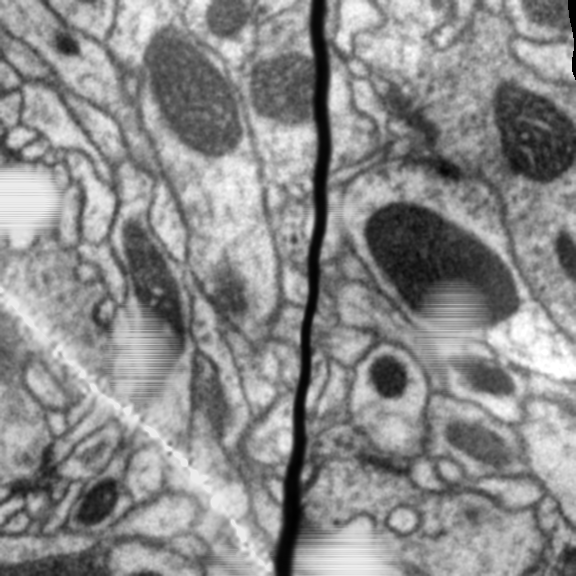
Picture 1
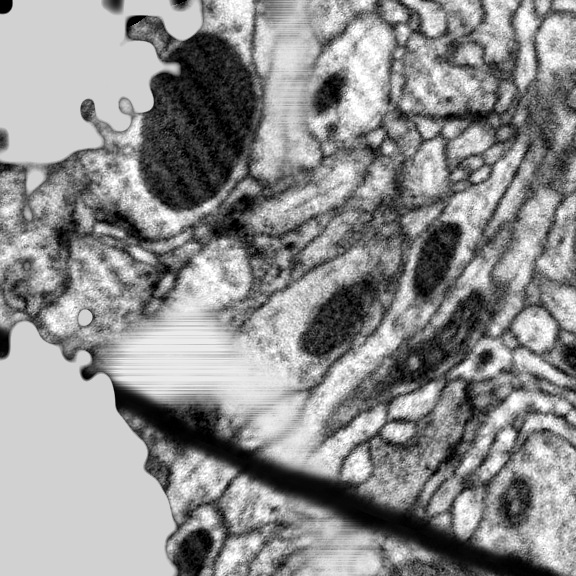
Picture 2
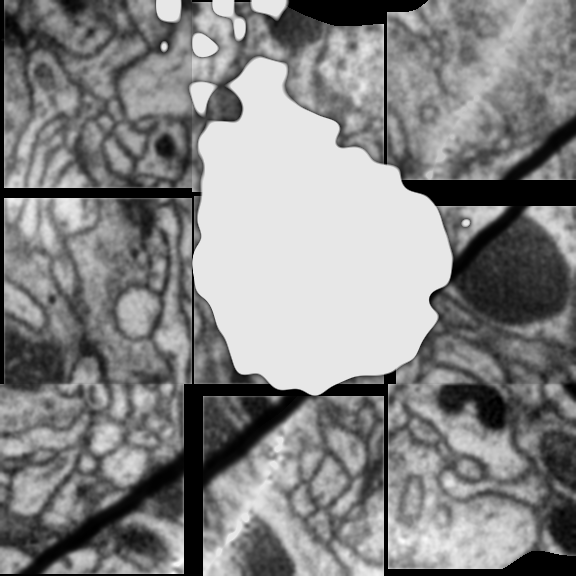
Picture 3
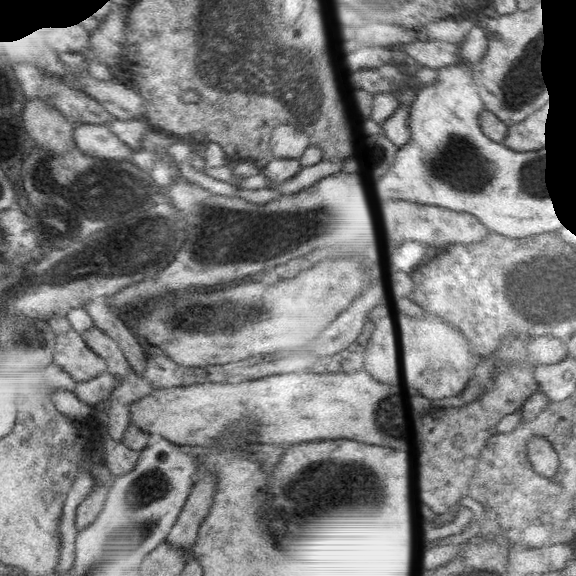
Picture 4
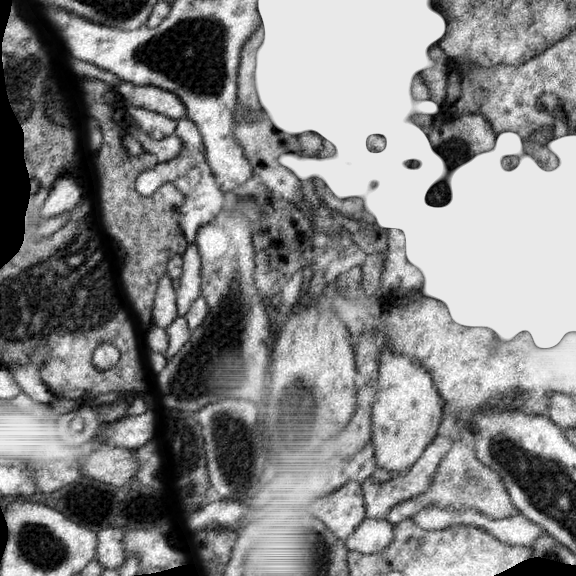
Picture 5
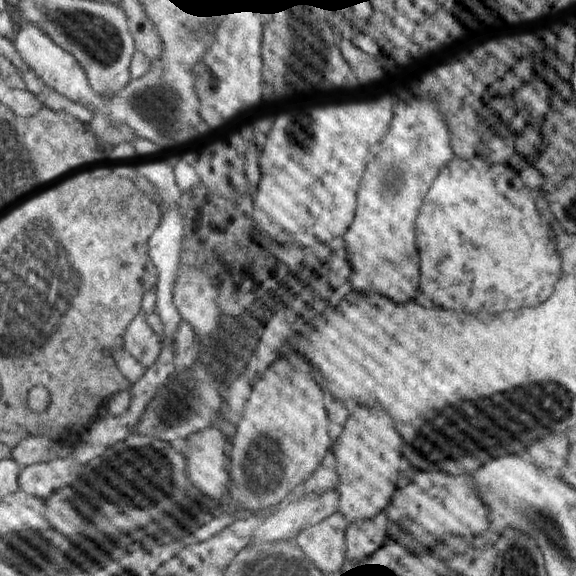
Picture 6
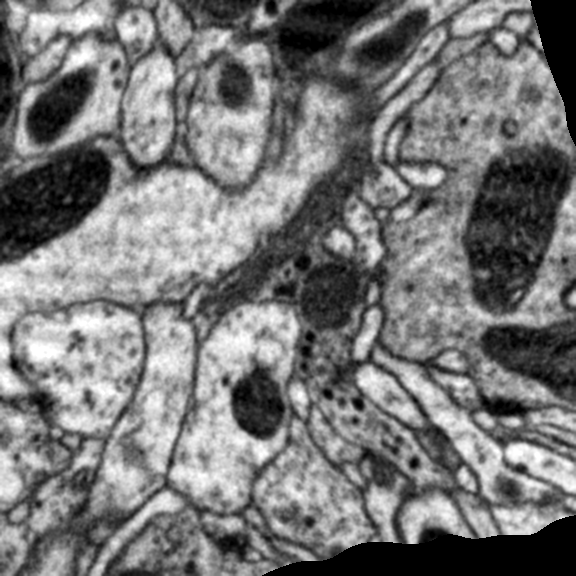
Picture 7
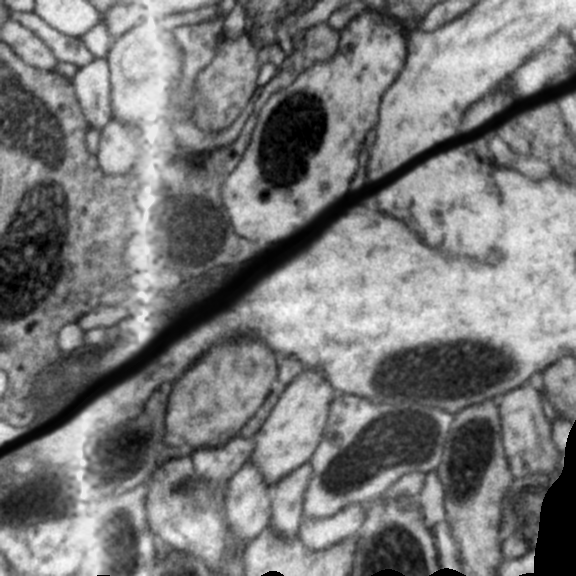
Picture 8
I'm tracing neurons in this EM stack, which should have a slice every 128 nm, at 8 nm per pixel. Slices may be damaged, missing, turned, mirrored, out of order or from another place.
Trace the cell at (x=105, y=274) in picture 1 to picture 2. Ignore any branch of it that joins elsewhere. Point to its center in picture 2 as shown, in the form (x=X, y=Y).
(x=324, y=462)

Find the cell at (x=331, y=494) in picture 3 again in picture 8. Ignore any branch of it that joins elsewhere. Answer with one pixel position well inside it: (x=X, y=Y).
(x=248, y=502)

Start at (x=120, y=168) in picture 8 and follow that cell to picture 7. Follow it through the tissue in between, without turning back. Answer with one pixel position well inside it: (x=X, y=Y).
(x=502, y=485)

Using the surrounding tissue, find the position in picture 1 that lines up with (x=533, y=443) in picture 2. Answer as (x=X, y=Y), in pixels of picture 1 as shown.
(x=44, y=436)

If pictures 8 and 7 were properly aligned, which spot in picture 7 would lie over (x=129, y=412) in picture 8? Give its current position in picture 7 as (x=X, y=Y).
(x=311, y=63)

